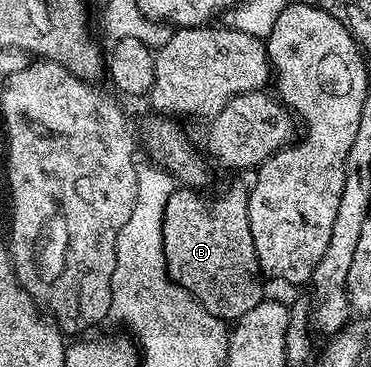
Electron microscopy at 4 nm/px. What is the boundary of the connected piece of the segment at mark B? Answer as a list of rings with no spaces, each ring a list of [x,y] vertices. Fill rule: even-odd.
[[[230,183],[219,195],[202,194],[206,193],[198,189],[176,189],[172,193],[172,197],[168,197],[168,205],[164,211],[164,221],[162,222],[162,247],[166,257],[166,272],[168,272],[171,279],[180,284],[197,303],[204,305],[204,309],[208,309],[208,313],[212,313],[217,319],[223,321],[236,321],[241,315],[248,313],[248,309],[256,309],[256,305],[262,302],[264,298],[264,292],[262,292],[264,276],[262,267],[258,263],[258,258],[256,257],[256,245],[252,245],[252,229],[248,221],[248,201],[250,200],[250,192],[247,184]]]

